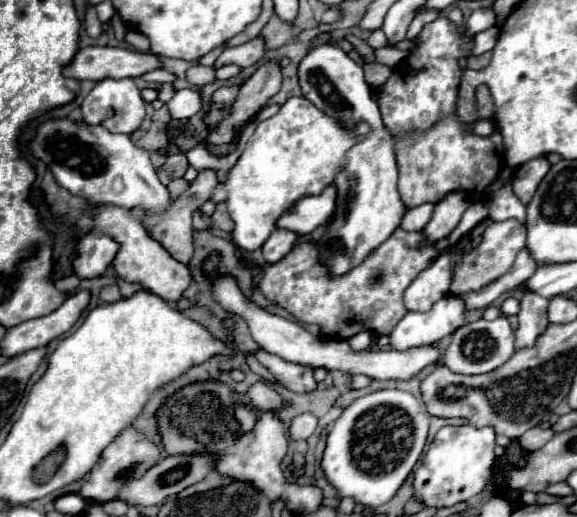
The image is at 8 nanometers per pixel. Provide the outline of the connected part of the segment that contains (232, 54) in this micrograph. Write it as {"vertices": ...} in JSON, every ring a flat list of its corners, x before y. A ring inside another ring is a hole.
{"vertices":[[259,35,259,37,255,37,255,39,251,39,251,41,243,43,243,45,227,47,219,55,215,67,227,65,227,63,235,63,235,65,245,69,245,67,251,67,251,65,259,63,263,57,265,57,265,39]]}

